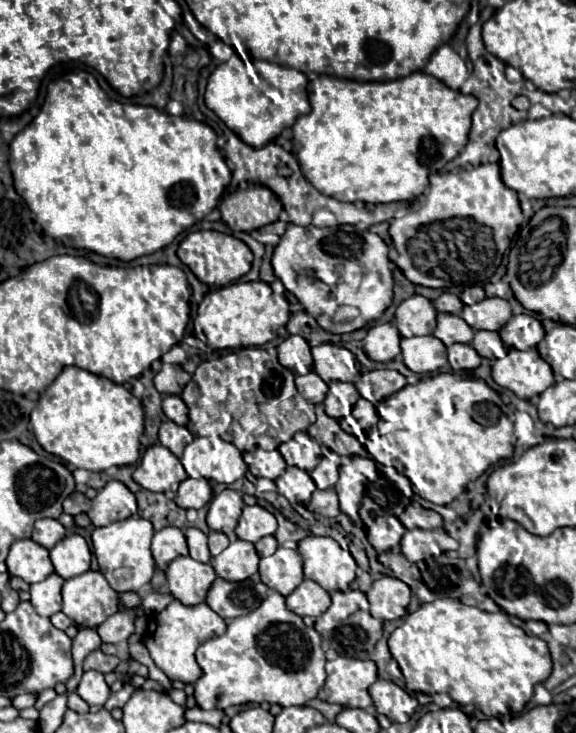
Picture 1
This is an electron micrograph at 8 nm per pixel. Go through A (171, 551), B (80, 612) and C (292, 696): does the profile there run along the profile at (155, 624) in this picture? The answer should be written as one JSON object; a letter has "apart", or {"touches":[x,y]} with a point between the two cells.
{"A":"apart","B":"apart","C":{"touches":[199,646]}}

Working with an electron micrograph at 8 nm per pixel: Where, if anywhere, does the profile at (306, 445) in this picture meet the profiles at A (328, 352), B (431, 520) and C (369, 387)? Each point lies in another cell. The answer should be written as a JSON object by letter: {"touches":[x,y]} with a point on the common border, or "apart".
{"A":"apart","B":"apart","C":"apart"}

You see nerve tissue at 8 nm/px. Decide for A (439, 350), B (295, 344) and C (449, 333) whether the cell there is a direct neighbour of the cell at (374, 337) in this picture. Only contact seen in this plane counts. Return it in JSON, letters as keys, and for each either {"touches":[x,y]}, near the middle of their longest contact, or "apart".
{"A":{"touches":[400,346]},"B":"apart","C":"apart"}

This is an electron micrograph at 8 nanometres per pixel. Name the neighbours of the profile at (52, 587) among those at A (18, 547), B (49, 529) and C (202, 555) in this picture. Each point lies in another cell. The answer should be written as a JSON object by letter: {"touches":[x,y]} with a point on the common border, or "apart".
{"A":{"touches":[43,579]},"B":"apart","C":"apart"}

